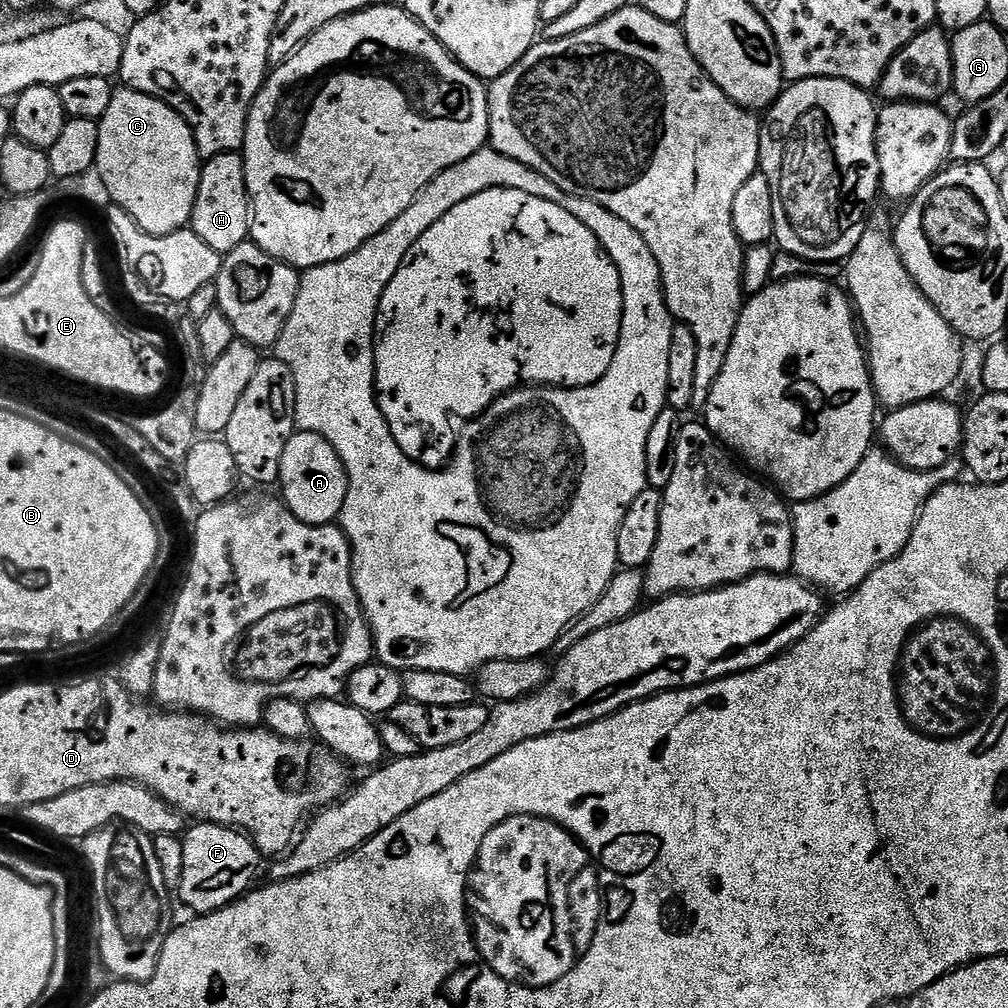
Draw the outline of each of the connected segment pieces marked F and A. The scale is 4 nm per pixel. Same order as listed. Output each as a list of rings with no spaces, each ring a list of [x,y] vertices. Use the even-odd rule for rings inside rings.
[[[196,822],[191,826],[193,828],[189,827],[182,836],[184,849],[178,895],[186,907],[193,908],[193,913],[216,912],[239,900],[253,887],[252,879],[260,868],[262,854],[249,836],[225,824]]]
[[[293,432],[286,450],[282,450],[282,466],[278,488],[281,488],[282,499],[294,515],[302,518],[307,524],[331,524],[337,519],[346,502],[348,493],[348,475],[342,466],[342,458],[322,438],[313,432]]]

